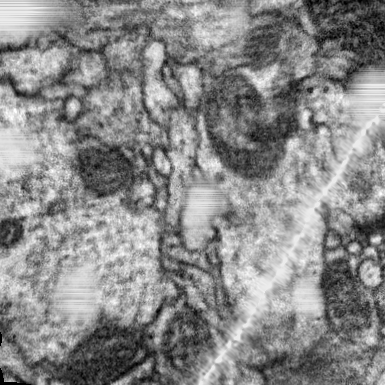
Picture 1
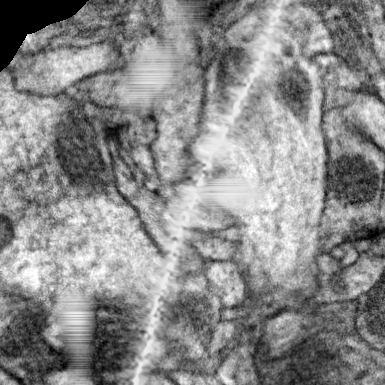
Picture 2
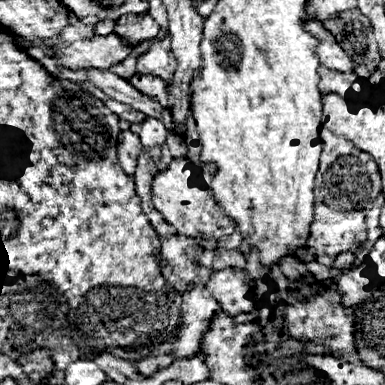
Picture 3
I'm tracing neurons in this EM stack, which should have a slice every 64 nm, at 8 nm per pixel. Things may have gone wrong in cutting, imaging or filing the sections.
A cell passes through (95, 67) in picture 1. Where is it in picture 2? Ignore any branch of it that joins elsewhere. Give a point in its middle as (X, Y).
(107, 89)

